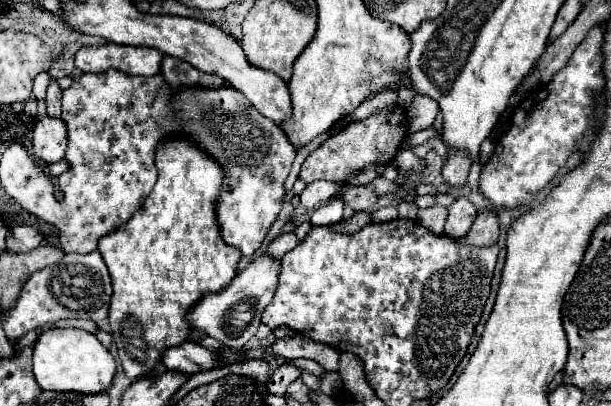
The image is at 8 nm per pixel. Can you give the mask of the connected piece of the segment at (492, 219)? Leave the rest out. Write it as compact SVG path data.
M484 211L476 217L470 231L460 239L470 247L490 247L498 241L498 219L492 211Z

